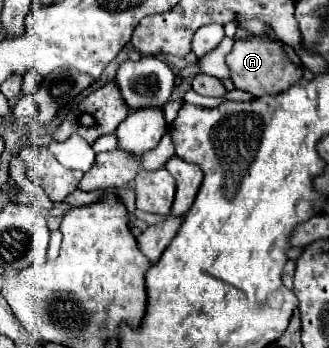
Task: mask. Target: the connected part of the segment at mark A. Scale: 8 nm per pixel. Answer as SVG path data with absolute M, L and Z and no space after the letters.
M248 36L236 40L226 62L232 72L232 82L236 84L236 88L246 90L256 98L264 94L280 94L282 90L288 90L292 82L298 82L302 78L300 64L292 62L282 44L272 36Z

